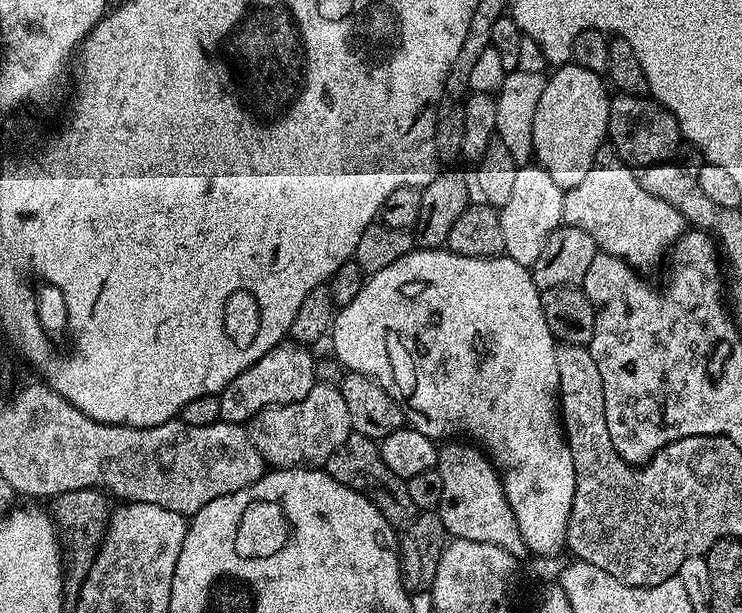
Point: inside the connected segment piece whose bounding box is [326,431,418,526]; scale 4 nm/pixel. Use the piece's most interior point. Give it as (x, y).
(358, 464)

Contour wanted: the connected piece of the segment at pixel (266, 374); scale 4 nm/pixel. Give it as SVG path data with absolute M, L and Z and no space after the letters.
M281 342L276 344L269 352L262 354L258 362L254 362L238 378L231 380L224 389L218 393L220 397L220 420L225 424L243 424L254 416L260 415L262 410L273 408L279 404L293 404L306 394L310 394L316 385L314 376L315 359L305 345L295 342Z

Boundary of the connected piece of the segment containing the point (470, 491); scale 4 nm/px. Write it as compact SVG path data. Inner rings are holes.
M452 440L441 445L437 451L435 468L442 481L442 499L437 516L445 533L455 539L490 542L515 553L519 532L499 471L477 445L468 444L462 443L462 440Z

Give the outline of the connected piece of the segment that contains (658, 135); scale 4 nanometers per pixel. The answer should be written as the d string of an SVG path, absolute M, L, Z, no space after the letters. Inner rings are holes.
M625 92L613 95L608 102L607 143L617 156L629 166L643 170L650 164L662 164L673 159L672 156L682 145L680 127L670 110L647 95L631 96Z

